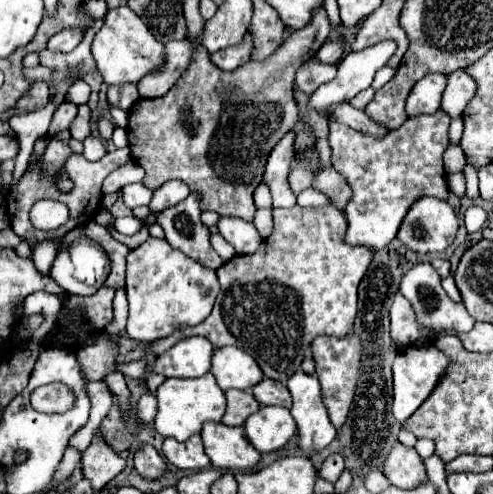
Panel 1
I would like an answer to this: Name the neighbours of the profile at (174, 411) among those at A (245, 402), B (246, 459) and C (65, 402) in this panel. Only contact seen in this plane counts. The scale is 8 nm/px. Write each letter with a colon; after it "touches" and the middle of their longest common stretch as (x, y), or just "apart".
A: touches (226, 406)
B: touches (209, 422)
C: apart

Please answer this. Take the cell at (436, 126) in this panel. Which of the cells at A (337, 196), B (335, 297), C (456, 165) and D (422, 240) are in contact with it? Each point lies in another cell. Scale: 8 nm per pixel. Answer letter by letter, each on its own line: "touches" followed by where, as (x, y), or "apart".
A: touches (347, 182)
B: touches (346, 232)
C: touches (443, 160)
D: touches (412, 205)

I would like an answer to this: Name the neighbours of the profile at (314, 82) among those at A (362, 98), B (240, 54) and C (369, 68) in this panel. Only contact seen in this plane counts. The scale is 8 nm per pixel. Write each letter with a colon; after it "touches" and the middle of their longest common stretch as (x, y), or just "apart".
A: apart
B: apart
C: touches (327, 81)

